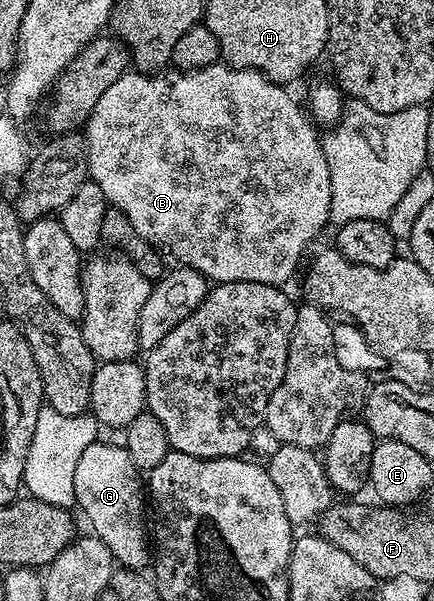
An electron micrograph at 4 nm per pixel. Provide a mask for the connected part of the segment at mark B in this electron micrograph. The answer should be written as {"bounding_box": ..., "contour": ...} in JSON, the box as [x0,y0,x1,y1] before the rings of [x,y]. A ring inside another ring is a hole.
{"bounding_box":[86,64,332,287],"contour":[[[215,64],[205,66],[203,70],[179,70],[167,68],[161,72],[127,72],[120,75],[116,84],[100,96],[92,116],[86,121],[86,155],[88,156],[89,181],[100,184],[110,206],[120,208],[144,236],[171,263],[187,266],[200,272],[211,283],[255,282],[281,287],[303,265],[302,257],[306,249],[318,238],[318,233],[330,222],[332,204],[332,180],[328,160],[322,151],[322,139],[315,123],[308,117],[307,111],[298,107],[298,102],[289,94],[285,85],[266,78],[259,70],[238,70],[234,66]]]}

